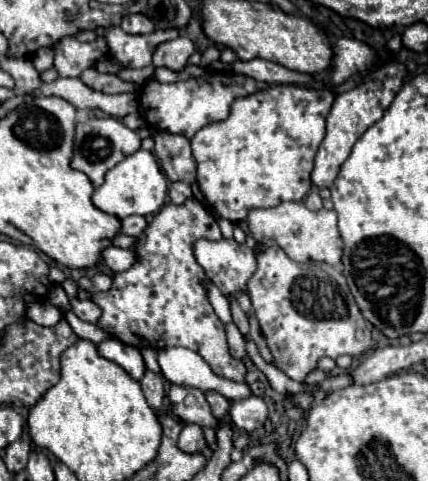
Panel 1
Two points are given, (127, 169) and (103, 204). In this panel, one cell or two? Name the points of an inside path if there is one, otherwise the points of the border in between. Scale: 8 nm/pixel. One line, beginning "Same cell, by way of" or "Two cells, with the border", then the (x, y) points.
Same cell, by way of (129, 179)

